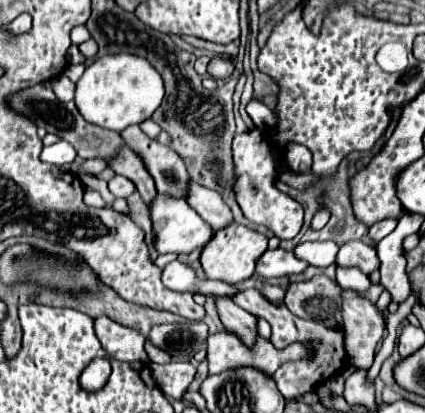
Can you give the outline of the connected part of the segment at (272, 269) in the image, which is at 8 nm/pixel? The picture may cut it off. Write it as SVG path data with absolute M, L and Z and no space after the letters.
M267 249L261 257L259 257L259 265L257 265L257 275L261 277L289 277L293 273L303 273L307 267L305 261L297 259L291 251L285 249Z

